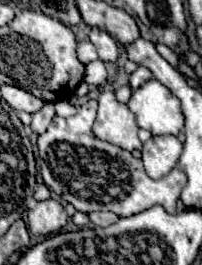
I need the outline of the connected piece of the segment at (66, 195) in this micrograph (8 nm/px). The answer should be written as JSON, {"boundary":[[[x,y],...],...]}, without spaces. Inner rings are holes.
{"boundary":[[[88,99],[80,105],[74,117],[64,119],[56,115],[46,133],[38,137],[38,163],[44,185],[54,193],[58,191],[60,199],[72,203],[76,211],[82,213],[112,211],[118,217],[130,217],[158,203],[168,213],[176,213],[180,191],[186,185],[186,173],[174,169],[170,171],[170,175],[154,181],[144,173],[142,161],[136,159],[132,153],[94,139],[92,121],[96,115],[96,107],[96,101]]]}

